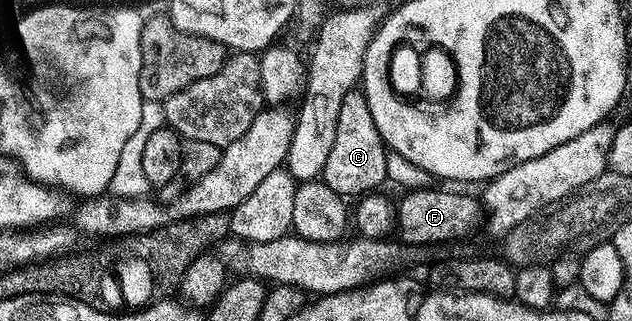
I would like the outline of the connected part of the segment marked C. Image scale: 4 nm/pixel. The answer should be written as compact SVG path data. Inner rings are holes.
M353 88L346 92L342 100L342 112L338 112L338 132L334 132L334 144L330 147L330 156L326 156L322 181L342 196L359 196L379 191L383 187L380 185L385 185L387 179L389 153L374 124L374 118L370 116L363 89Z

